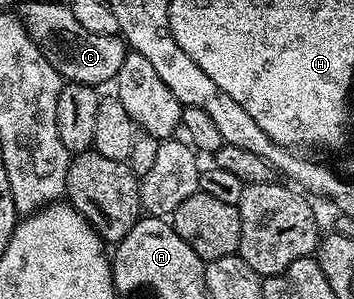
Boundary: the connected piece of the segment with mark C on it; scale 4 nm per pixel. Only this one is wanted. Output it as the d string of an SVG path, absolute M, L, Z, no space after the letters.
M76 16L72 25L68 25L68 21L56 21L56 25L40 21L40 37L32 38L38 51L46 55L50 67L54 67L54 71L58 71L65 82L103 87L107 81L108 84L115 82L126 52L125 42L115 32L112 33L95 33L87 29L84 21Z

